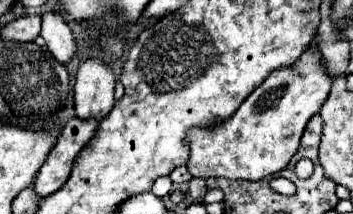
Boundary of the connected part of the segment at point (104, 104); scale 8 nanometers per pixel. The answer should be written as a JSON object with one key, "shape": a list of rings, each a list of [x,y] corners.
{"shape":[[[95,57],[83,61],[79,65],[73,91],[77,117],[93,117],[97,121],[103,119],[115,103],[115,75],[111,65]]]}

